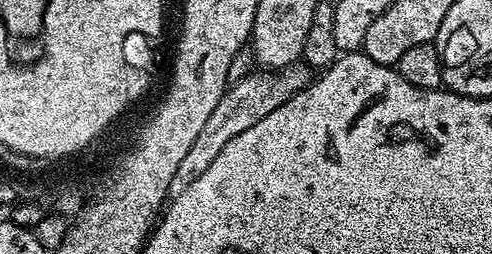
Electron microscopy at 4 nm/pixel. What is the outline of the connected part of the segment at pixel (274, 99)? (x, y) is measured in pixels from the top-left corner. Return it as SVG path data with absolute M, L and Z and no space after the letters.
M300 61L279 69L256 69L245 79L235 80L225 90L218 105L214 105L214 113L210 113L206 125L202 125L202 133L198 133L198 137L194 137L194 145L190 145L186 157L182 157L182 161L178 161L178 169L174 169L174 177L170 181L169 196L181 195L190 185L194 185L194 181L198 181L198 177L202 177L202 173L206 173L206 169L210 169L210 161L214 161L214 157L218 157L218 153L222 153L222 149L231 139L238 137L238 133L250 129L250 125L258 125L258 121L262 121L262 117L274 113L274 109L278 109L278 105L290 101L290 97L294 97L298 92L304 90L309 83L309 68Z

